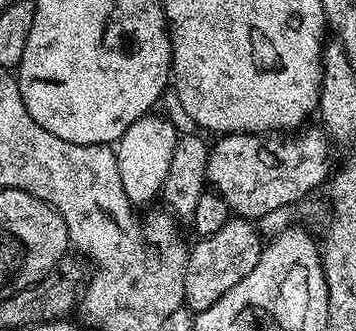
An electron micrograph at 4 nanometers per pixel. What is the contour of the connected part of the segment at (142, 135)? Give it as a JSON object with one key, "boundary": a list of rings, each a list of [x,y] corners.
{"boundary":[[[150,111],[145,116],[135,119],[127,131],[115,142],[115,152],[119,163],[119,179],[123,179],[123,191],[134,206],[141,207],[152,197],[161,192],[167,179],[167,167],[171,167],[171,154],[175,152],[175,143],[179,130],[165,117],[156,117],[156,112]]]}

